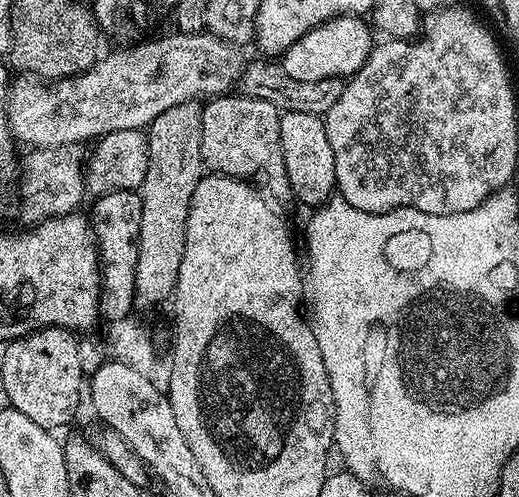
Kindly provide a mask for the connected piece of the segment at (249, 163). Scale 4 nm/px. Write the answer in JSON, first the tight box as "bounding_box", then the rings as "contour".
{"bounding_box":[201,94,290,201],"contour":[[[228,94],[208,99],[203,104],[201,118],[201,154],[204,165],[212,173],[221,176],[258,182],[276,201],[290,201],[289,174],[285,174],[285,158],[281,150],[280,115],[280,108],[261,98]]]}

